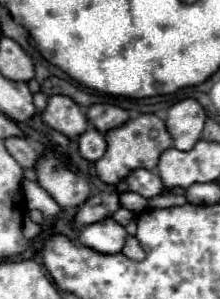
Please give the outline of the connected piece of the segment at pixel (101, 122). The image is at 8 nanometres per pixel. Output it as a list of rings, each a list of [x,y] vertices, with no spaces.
[[[90,105],[86,117],[100,133],[106,133],[114,127],[120,127],[130,119],[128,111],[124,111],[116,105]]]

